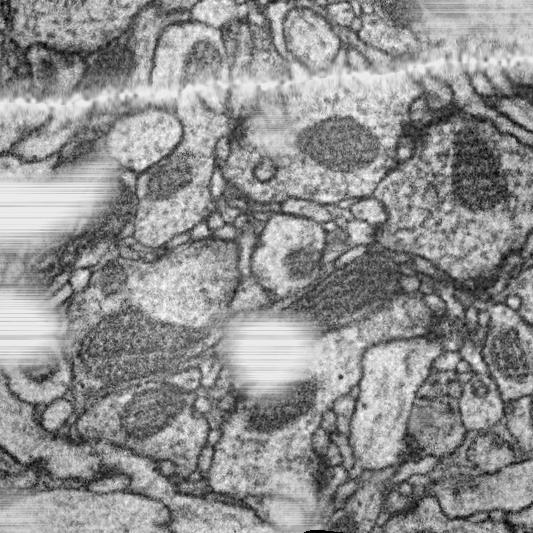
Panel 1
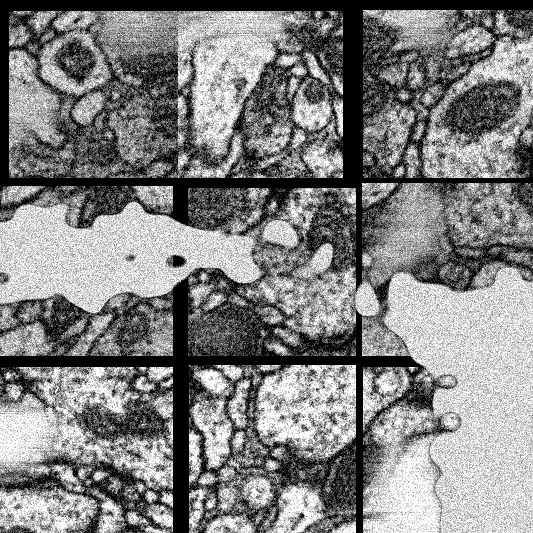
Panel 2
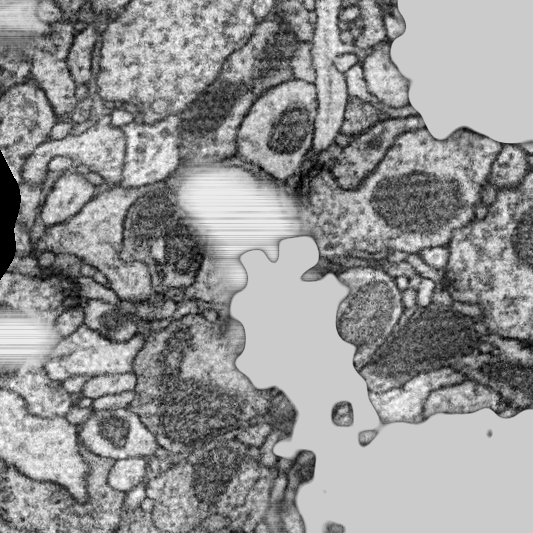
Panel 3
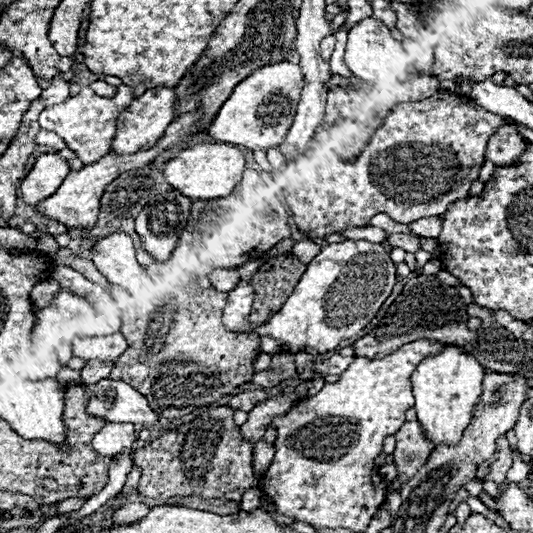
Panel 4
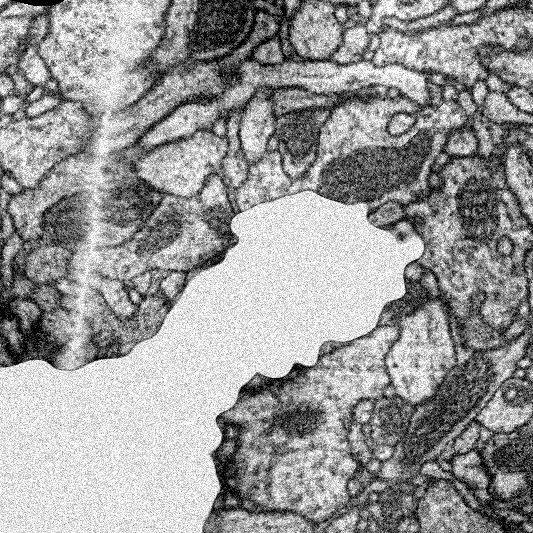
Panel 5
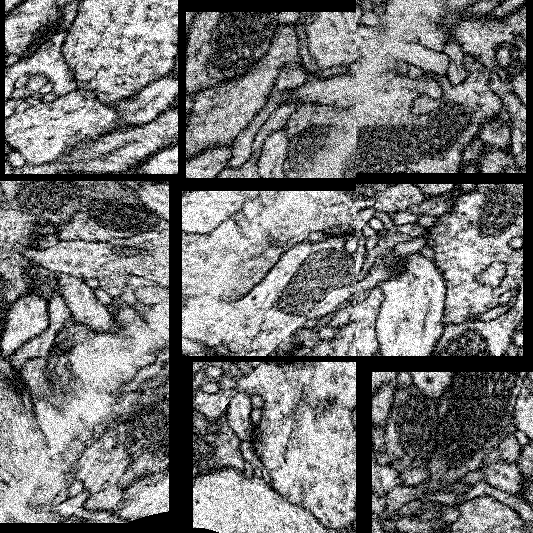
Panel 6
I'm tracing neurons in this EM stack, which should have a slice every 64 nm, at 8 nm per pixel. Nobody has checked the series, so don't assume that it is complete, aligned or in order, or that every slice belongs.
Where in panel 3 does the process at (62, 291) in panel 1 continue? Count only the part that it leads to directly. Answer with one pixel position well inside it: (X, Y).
(73, 385)

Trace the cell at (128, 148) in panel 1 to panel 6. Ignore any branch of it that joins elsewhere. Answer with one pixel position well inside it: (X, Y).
(200, 212)

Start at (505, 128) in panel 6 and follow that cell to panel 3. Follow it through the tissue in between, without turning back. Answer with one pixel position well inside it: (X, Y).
(511, 167)

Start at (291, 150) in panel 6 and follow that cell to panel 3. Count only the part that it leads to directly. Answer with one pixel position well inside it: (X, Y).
(357, 162)

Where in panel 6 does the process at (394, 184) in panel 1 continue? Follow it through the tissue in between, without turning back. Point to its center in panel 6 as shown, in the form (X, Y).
(474, 237)

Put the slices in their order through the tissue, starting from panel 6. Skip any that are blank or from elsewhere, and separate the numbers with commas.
6, 5, 4, 3, 2, 1

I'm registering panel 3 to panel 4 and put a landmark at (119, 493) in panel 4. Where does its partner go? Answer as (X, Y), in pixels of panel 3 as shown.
(132, 530)

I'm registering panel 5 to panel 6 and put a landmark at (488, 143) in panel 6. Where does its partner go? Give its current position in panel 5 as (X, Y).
(456, 158)

